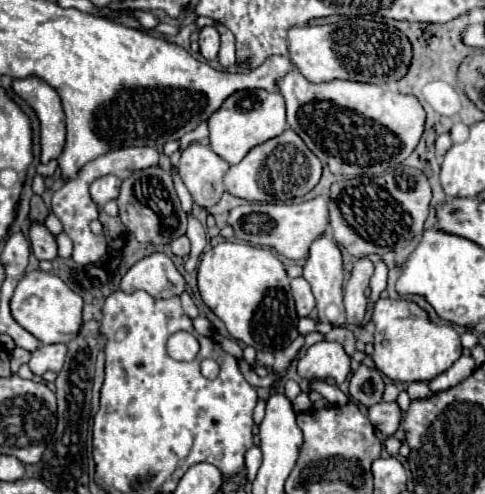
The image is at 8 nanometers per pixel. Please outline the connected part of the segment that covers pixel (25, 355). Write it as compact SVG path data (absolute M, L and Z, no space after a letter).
M12 348L12 350L10 350L11 370L18 372L18 368L20 368L22 364L26 364L30 358L32 358L32 352L28 352L28 350L24 350L24 348Z

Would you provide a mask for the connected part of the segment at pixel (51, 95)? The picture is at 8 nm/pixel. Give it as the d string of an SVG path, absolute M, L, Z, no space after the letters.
M38 78L14 80L12 88L16 90L16 94L26 98L26 102L34 108L34 112L40 118L40 130L42 130L40 160L42 164L48 164L50 160L58 158L64 148L64 112L60 96L52 86L48 86Z

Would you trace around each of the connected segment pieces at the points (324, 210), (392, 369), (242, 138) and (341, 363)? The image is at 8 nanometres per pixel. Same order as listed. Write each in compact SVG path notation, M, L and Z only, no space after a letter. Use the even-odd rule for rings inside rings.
M316 196L302 204L244 204L230 212L228 224L234 228L236 238L240 240L254 246L274 248L278 254L290 260L302 260L308 256L310 244L328 232L328 202L322 196Z
M378 298L372 310L372 322L376 324L372 360L394 382L430 382L462 356L458 332L450 324L432 324L428 314L414 302Z
M240 90L230 94L224 104L208 118L210 148L228 164L240 162L248 150L286 130L286 108L280 92Z
M316 342L308 348L306 356L298 360L298 374L338 386L350 374L350 356L338 342Z

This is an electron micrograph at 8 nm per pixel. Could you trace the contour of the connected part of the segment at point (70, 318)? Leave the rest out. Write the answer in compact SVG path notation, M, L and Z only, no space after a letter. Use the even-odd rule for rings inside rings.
M42 270L24 274L10 300L10 310L14 320L42 344L70 342L82 326L82 298L72 292L58 276Z

